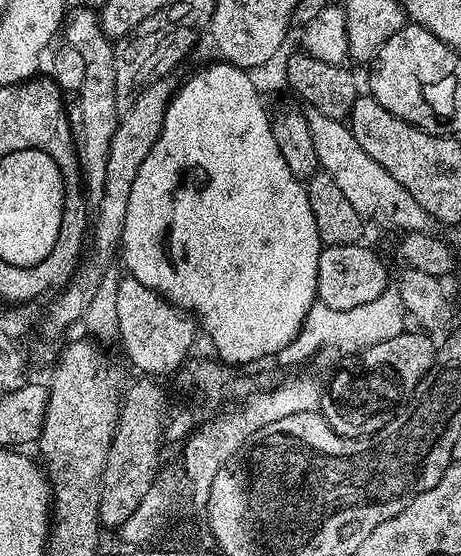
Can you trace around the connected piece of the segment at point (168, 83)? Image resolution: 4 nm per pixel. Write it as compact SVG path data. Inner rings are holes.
M172 77L154 79L135 99L131 100L129 107L132 108L121 114L120 124L116 126L114 133L114 141L110 141L110 157L106 161L106 185L103 197L98 201L100 213L92 235L96 249L102 255L115 252L120 244L126 221L126 205L130 201L130 185L134 185L134 177L138 177L138 169L142 169L142 161L146 161L146 153L154 149L162 133L164 114L177 90L178 83L175 83Z

